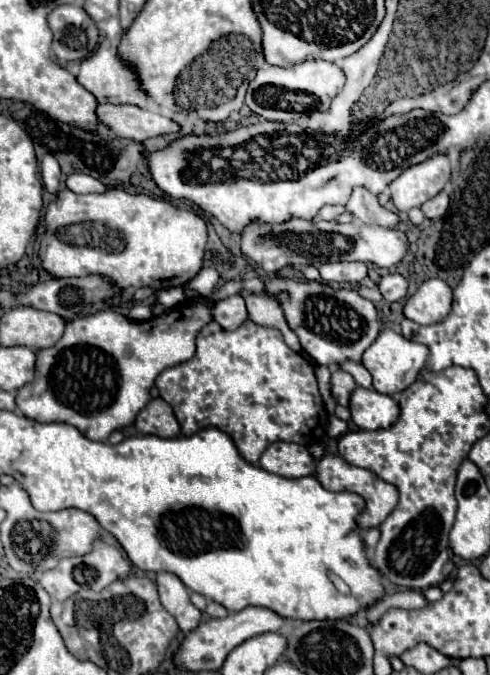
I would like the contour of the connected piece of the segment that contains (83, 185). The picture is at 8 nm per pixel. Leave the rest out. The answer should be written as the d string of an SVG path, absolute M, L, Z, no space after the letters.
M73 173L67 177L67 189L71 189L73 193L99 193L105 191L105 185L101 181L97 181L91 175L85 173Z

